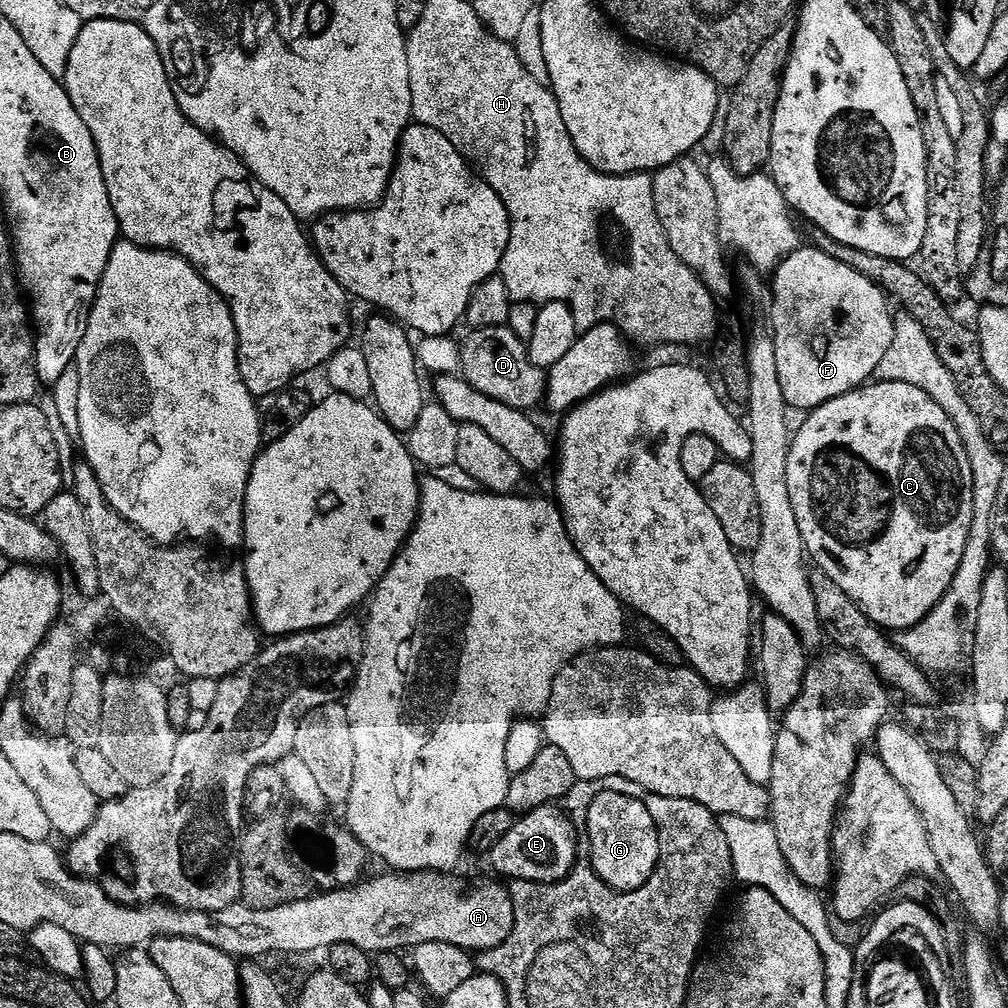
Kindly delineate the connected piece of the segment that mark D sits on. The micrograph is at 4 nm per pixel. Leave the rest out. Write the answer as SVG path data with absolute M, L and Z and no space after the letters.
M477 328L460 344L460 372L474 390L494 398L520 412L528 412L545 403L546 372L536 368L528 356L528 345L509 328Z

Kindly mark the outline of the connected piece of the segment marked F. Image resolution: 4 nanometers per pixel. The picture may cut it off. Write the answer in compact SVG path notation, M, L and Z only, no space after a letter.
M801 246L780 261L774 275L771 277L770 287L772 289L772 302L770 305L772 317L770 317L770 323L774 330L776 349L778 350L778 378L782 378L782 394L789 409L804 408L803 410L811 410L821 408L826 402L830 402L847 392L854 391L855 388L869 383L875 377L878 362L882 362L882 358L886 358L886 350L890 350L890 342L894 342L894 308L880 285L863 276L858 270L846 266L846 262L838 262L838 258L826 254L821 248Z

